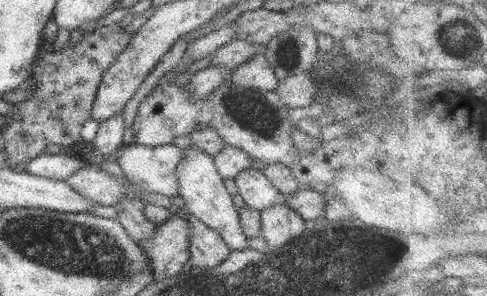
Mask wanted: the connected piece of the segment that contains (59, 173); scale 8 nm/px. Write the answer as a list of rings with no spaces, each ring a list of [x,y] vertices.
[[[43,152],[27,162],[24,171],[35,176],[50,178],[51,180],[66,181],[82,165],[81,160],[74,157],[71,158],[69,154]]]

